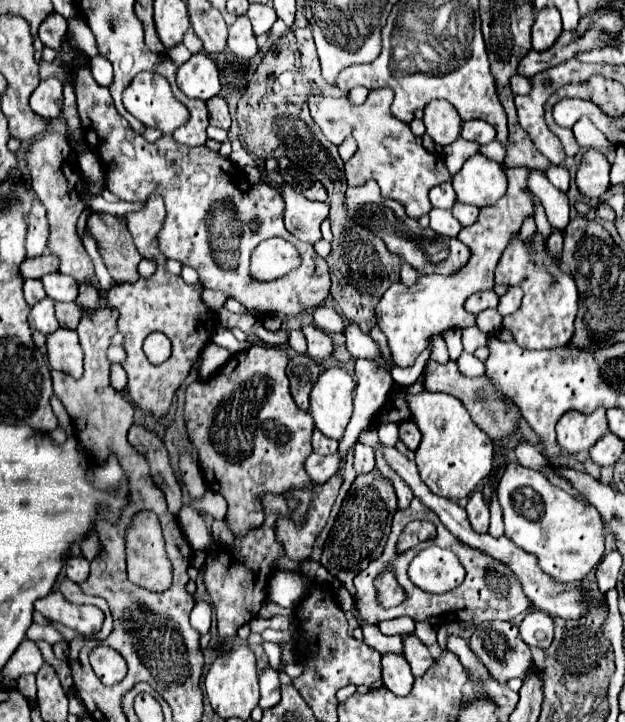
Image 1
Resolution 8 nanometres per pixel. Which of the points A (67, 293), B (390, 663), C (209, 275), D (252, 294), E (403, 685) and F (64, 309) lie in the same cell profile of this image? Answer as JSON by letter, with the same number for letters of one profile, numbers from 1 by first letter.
{"A":1,"B":2,"C":3,"D":3,"E":2,"F":4}

